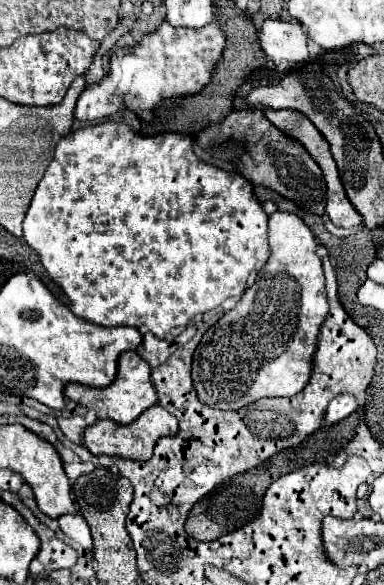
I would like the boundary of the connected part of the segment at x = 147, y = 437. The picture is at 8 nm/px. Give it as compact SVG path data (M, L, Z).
M155 404L147 412L143 412L135 422L131 422L127 426L121 426L113 420L97 420L93 426L87 426L87 430L85 430L85 446L95 456L107 454L107 456L119 456L125 460L143 462L153 456L153 446L157 444L159 438L175 436L177 430L179 430L177 418L173 414L169 414L165 408L161 408L159 404Z

